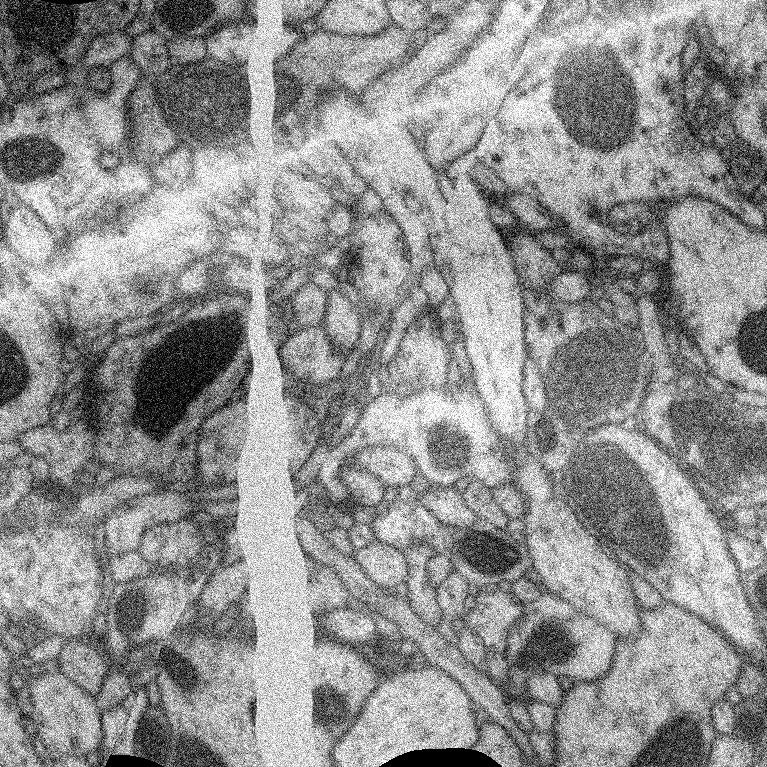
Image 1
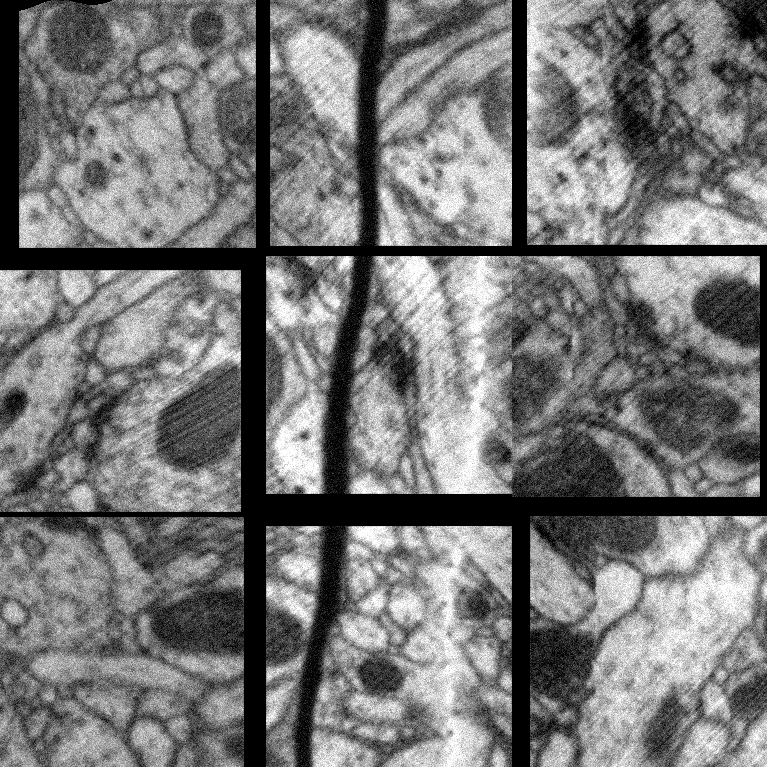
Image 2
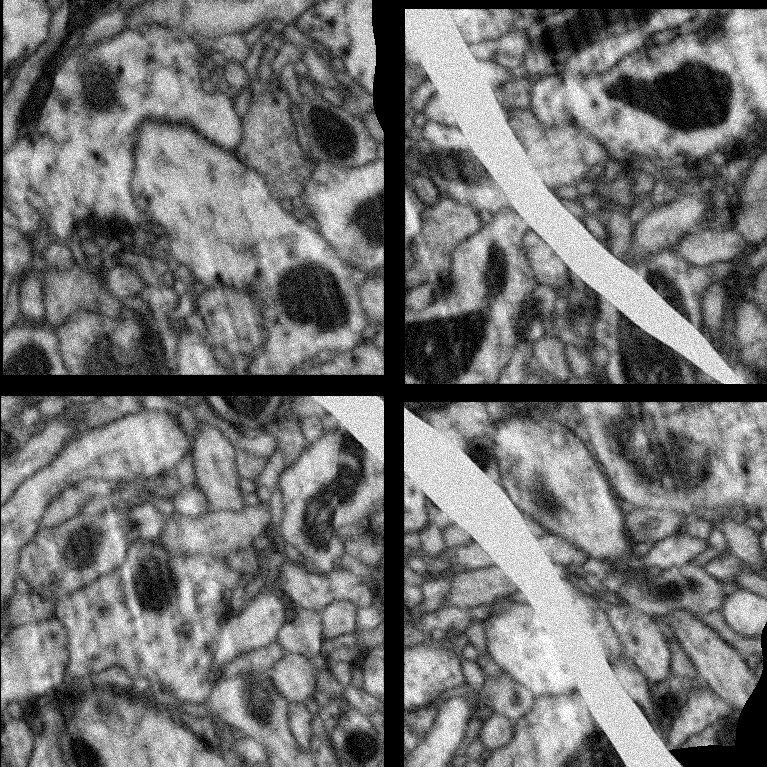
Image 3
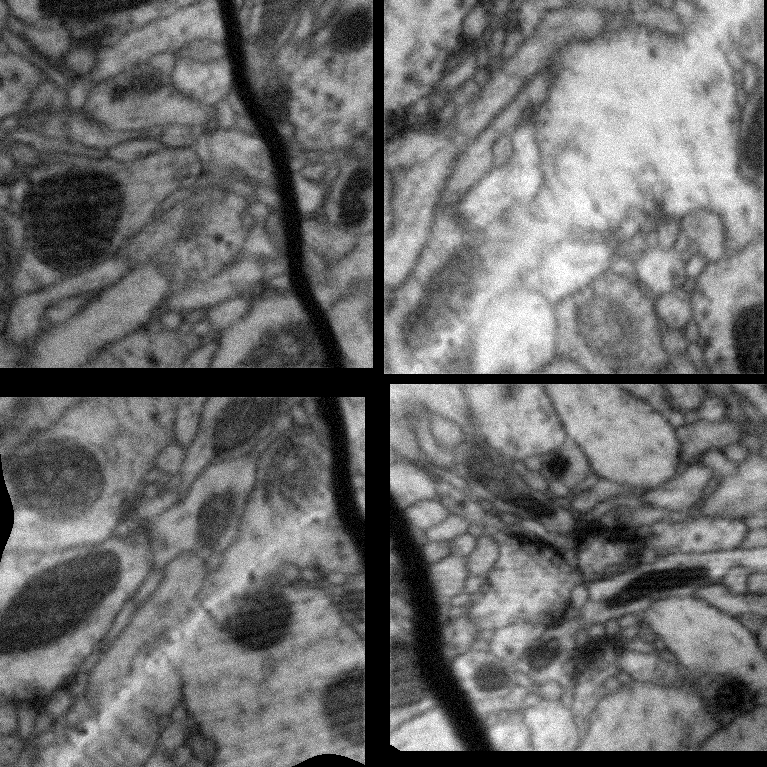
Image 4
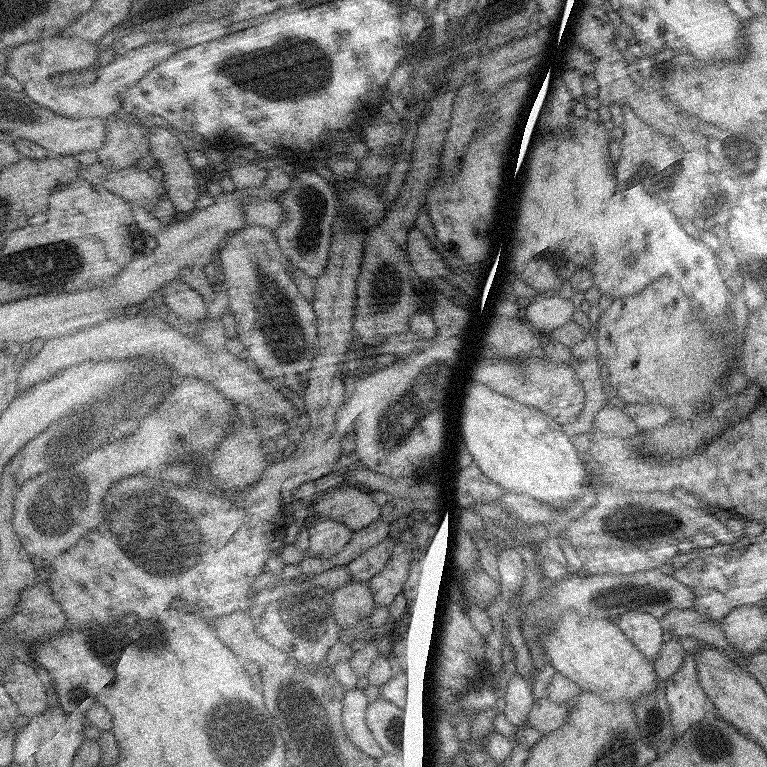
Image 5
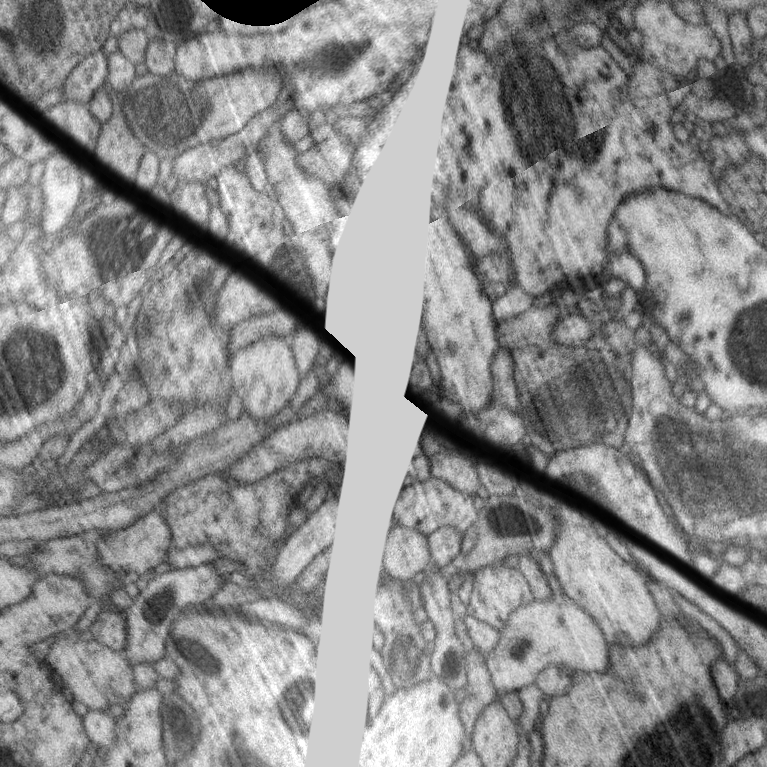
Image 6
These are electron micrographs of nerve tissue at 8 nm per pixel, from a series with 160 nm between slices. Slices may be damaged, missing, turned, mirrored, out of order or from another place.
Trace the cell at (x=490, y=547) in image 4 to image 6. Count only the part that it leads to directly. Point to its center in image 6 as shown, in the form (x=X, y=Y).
(x=447, y=544)

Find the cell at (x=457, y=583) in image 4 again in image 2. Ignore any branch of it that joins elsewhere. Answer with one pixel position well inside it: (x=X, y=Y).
(x=366, y=632)

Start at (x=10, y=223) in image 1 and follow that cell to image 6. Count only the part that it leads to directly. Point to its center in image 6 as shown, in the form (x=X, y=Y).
(x=64, y=192)

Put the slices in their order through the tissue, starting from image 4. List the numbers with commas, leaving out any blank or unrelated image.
4, 5, 3, 6, 1, 2

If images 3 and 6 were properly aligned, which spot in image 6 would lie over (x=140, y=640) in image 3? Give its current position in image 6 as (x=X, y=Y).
(x=231, y=535)

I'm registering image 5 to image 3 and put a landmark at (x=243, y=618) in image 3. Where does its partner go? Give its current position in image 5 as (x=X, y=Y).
(x=297, y=548)

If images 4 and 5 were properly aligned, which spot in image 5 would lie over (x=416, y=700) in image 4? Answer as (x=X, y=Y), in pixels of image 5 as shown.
(x=252, y=765)

